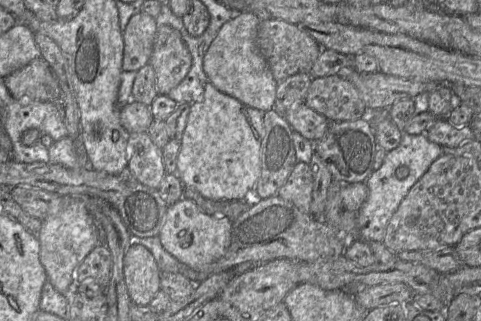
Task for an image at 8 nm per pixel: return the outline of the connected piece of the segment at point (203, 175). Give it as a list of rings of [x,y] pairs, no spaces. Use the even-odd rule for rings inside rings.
[[[208,82],[203,99],[191,103],[181,139],[176,174],[183,186],[214,201],[242,201],[253,195],[261,175],[264,113],[219,91]]]

